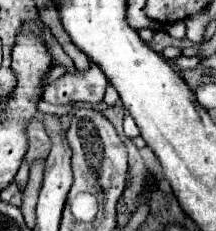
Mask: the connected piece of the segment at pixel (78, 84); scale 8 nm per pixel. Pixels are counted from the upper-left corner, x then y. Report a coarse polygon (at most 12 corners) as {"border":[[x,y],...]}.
{"border":[[91,64],[43,88],[49,104],[101,102],[107,78]]}

